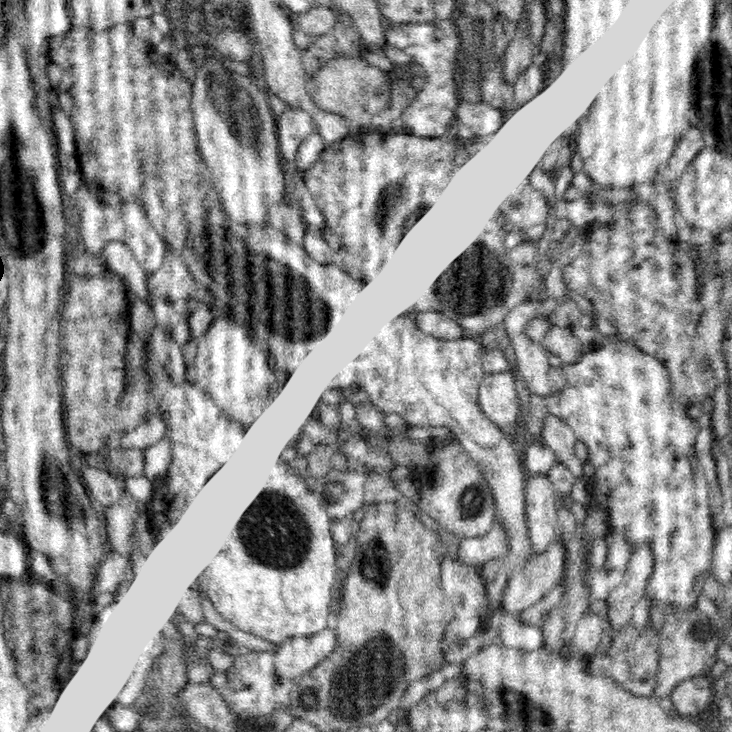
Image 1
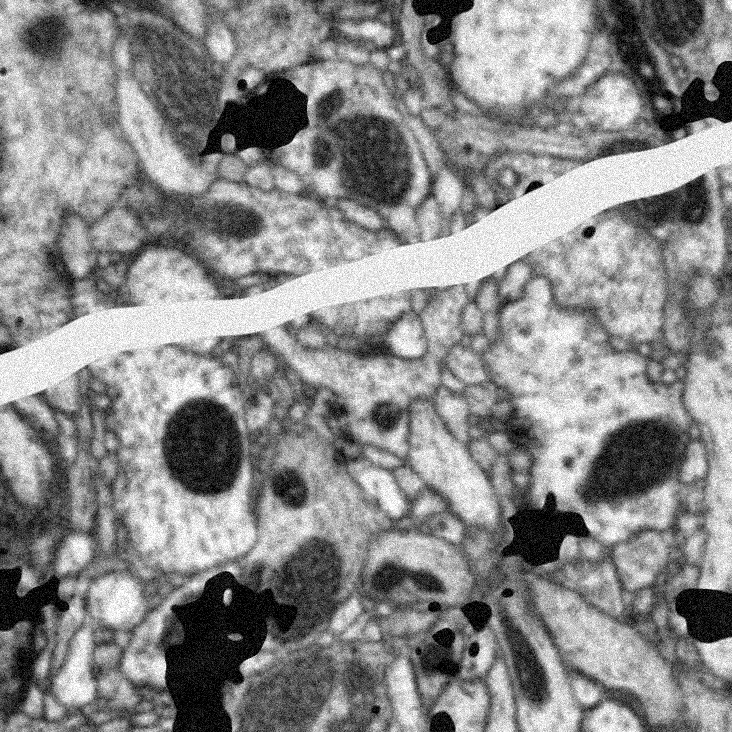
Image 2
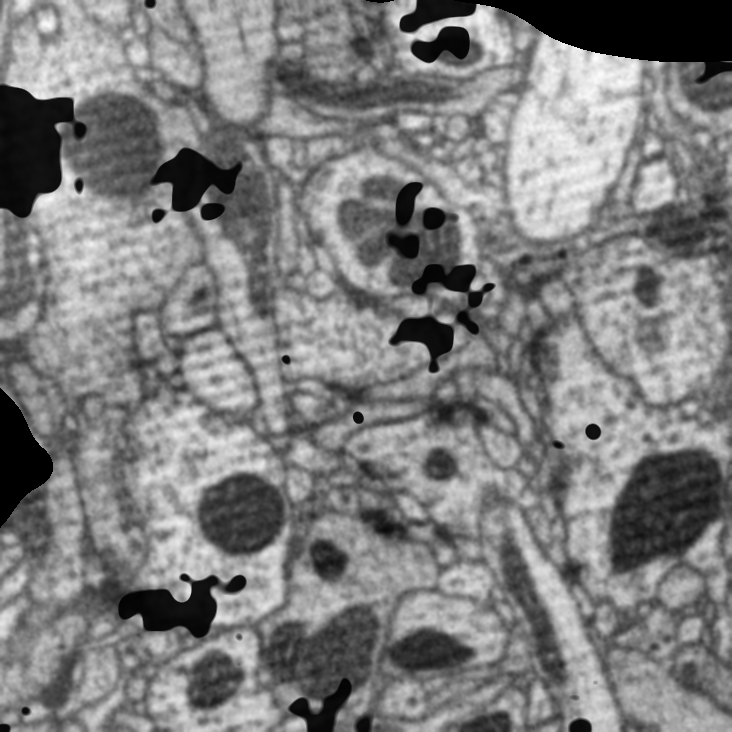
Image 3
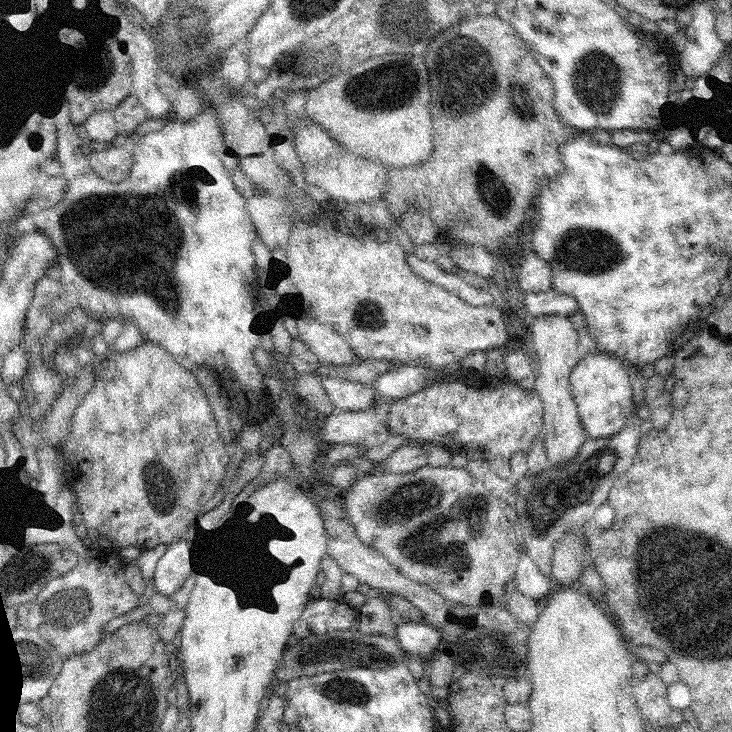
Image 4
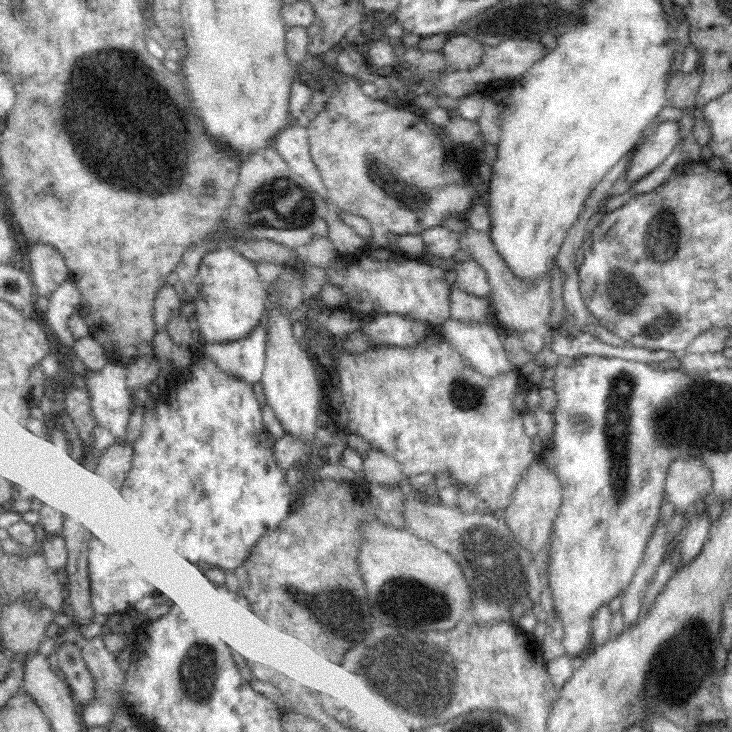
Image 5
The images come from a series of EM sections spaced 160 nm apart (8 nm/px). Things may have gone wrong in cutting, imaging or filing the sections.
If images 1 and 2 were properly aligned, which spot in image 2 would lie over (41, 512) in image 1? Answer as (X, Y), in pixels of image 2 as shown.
(20, 467)

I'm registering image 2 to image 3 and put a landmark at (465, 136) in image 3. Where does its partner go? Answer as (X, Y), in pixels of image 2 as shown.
(406, 46)

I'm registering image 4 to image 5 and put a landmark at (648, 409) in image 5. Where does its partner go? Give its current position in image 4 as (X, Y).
(161, 251)

